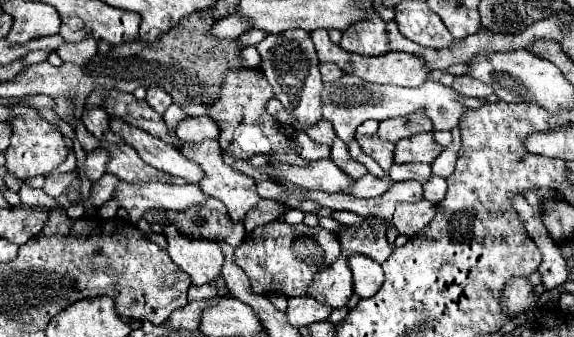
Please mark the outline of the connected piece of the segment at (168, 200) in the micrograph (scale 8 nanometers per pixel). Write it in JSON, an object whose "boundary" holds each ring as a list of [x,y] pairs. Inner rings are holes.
{"boundary":[[[119,181],[115,187],[115,201],[127,209],[129,223],[137,225],[147,209],[173,209],[183,211],[189,207],[201,207],[205,193],[199,185],[169,185],[169,183],[125,183]]]}

